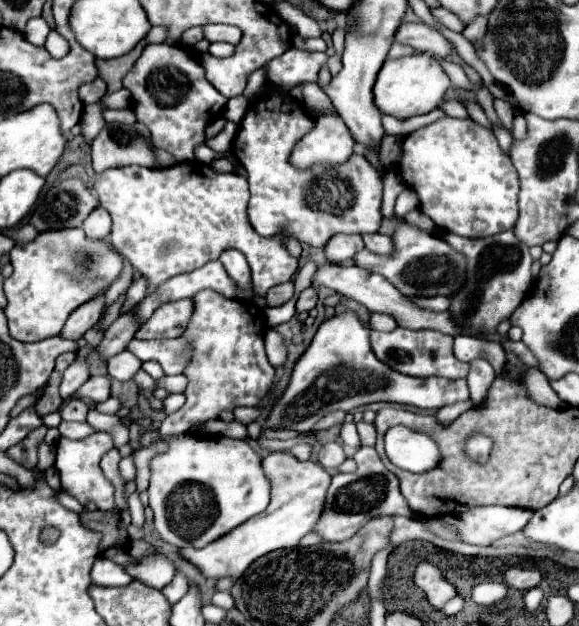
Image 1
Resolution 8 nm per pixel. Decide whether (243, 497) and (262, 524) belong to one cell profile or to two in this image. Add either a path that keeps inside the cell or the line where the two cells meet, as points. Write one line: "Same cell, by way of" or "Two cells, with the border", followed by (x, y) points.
Two cells, with the border (233, 530), (238, 526), (244, 525), (244, 522), (247, 522), (250, 518), (264, 512), (270, 505), (271, 488)

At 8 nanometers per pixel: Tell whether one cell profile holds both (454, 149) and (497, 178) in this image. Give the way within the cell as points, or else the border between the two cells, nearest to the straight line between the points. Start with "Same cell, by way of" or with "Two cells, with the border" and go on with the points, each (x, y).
Same cell, by way of (475, 167), (497, 171)

